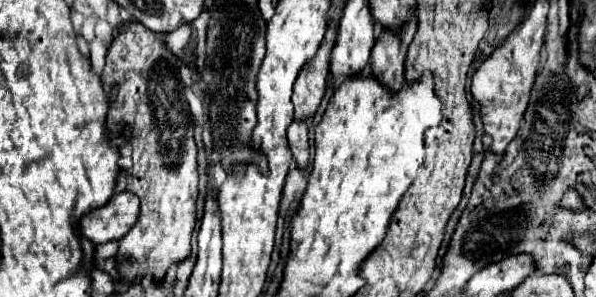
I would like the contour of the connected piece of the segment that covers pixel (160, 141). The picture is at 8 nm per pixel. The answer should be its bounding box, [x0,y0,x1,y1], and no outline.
[101,21,199,279]

